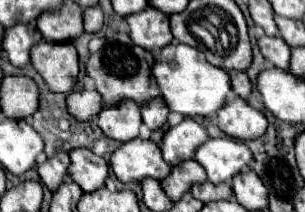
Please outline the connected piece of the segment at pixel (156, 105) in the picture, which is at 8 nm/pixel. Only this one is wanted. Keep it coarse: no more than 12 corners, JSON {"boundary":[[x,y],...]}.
{"boundary":[[159,98],[141,106],[147,128],[167,124],[169,108]]}

